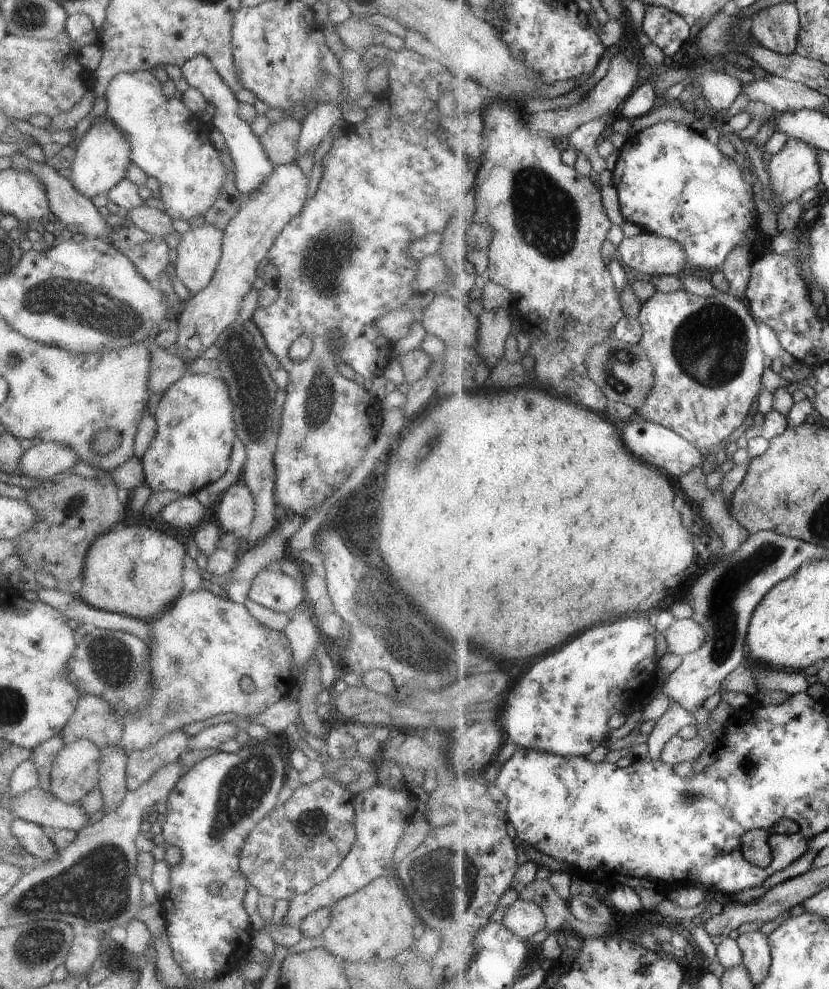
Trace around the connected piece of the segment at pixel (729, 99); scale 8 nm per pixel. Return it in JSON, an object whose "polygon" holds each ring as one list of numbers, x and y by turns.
{"polygon":[[702,69,700,93,714,115,727,112,733,102,743,93,743,85,737,78,731,78,723,71]]}

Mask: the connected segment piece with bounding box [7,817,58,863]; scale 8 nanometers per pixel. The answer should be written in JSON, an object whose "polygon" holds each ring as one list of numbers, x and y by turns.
{"polygon":[[11,817,8,820,10,835,19,842,19,845,30,855,39,858,41,862,51,860,57,850,55,846,47,840,43,834,41,827,38,825,21,820,21,818]]}

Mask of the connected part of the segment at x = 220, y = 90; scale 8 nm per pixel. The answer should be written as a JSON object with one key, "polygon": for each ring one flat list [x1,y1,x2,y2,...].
{"polygon":[[195,54,191,56,181,67,181,76,185,78,185,82,191,88,196,88,206,103,213,104,213,117,211,119,211,124,213,128,221,134,223,142,225,142,225,151,229,154,231,164,232,164,232,181,237,194,241,200,245,200,245,196,253,194,263,182,265,178,271,174,273,170,273,164,269,162,269,158,265,156,265,152,261,150,259,143,259,138,253,135,250,126,239,120,235,116,237,112,237,101,235,95,225,88,225,84,221,82,221,78,215,74,209,60,201,54]]}

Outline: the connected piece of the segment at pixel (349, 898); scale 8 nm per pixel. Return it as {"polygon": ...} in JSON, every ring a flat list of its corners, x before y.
{"polygon":[[394,876,375,878,360,890,335,901,330,907,330,922,321,932,320,945,339,960,383,962,415,942,412,936,415,916]]}

